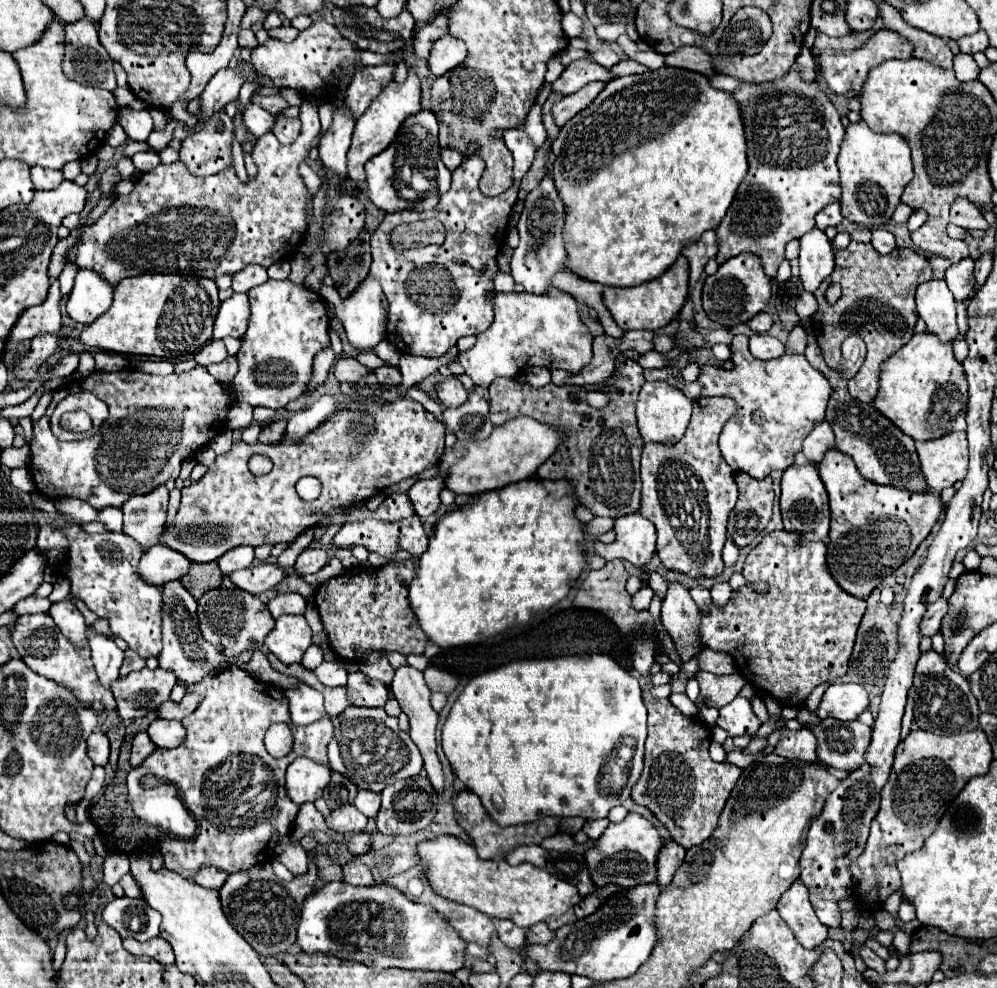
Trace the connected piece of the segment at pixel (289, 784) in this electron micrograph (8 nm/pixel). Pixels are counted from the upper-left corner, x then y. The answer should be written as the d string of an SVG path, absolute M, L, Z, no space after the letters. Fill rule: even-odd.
M296 758L286 770L286 792L294 804L316 802L330 780L330 768L308 758Z

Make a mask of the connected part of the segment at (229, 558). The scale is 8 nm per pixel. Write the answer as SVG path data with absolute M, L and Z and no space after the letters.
M244 546L244 548L234 548L232 552L226 552L218 560L218 566L220 566L224 576L230 576L236 570L248 568L252 562L254 562L254 548L252 546Z

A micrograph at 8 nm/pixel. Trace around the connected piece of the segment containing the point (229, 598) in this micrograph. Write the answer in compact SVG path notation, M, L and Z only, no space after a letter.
M216 588L212 592L206 592L198 600L198 618L202 636L208 642L216 644L226 656L238 656L246 648L262 646L266 634L274 628L274 618L266 604L258 596L252 596L240 588Z

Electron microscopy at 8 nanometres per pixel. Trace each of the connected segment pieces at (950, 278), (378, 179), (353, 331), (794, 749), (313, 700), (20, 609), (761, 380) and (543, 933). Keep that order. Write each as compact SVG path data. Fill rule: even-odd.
M964 258L956 264L952 264L946 270L946 284L948 288L952 288L952 294L958 302L968 300L974 294L974 260L972 258Z
M392 142L384 152L376 154L372 160L366 162L366 182L368 182L368 192L370 200L386 210L386 212L400 212L410 208L410 202L402 200L398 196L398 190L394 188L394 158L396 158L396 144Z
M368 276L364 282L360 282L360 286L346 298L340 298L340 294L336 292L336 288L328 288L328 286L322 282L322 296L326 298L332 298L328 302L334 304L336 308L336 318L342 322L344 330L346 330L346 336L350 340L350 344L358 350L374 350L374 346L384 340L386 336L386 316L388 316L388 300L380 288L380 282L372 276Z
M804 728L798 732L792 730L782 730L782 738L774 750L778 756L792 758L792 760L802 760L802 762L816 762L816 736Z
M300 682L294 688L284 690L284 696L290 702L290 714L292 714L294 724L304 726L304 724L312 724L326 716L322 694L304 682Z
M30 596L30 598L24 598L20 600L12 612L16 614L36 614L36 612L48 612L50 608L50 600L48 598L40 598L40 596Z
M736 334L732 340L732 370L720 370L706 364L696 382L680 380L670 368L664 370L644 370L646 380L666 380L674 388L682 390L690 400L728 396L736 402L736 412L724 424L720 434L720 450L726 464L734 472L746 472L748 476L762 480L774 470L786 470L794 464L794 454L802 450L802 440L814 428L816 420L824 420L826 404L832 394L830 382L814 370L802 354L762 362L754 358L748 350L748 338Z
M538 922L526 930L526 942L528 944L548 944L552 940L552 936L554 936L554 932L548 930L544 922Z

